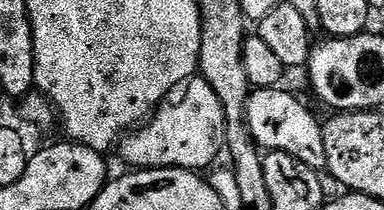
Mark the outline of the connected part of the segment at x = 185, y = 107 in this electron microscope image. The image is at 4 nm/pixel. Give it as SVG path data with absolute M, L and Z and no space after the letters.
M201 77L189 79L183 93L175 101L161 103L145 124L120 139L117 155L126 162L128 168L147 170L173 167L203 171L206 170L203 168L210 168L215 163L213 161L219 153L221 155L224 152L227 122L224 106L217 93Z

